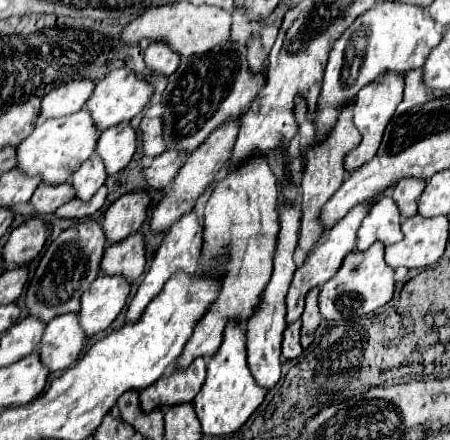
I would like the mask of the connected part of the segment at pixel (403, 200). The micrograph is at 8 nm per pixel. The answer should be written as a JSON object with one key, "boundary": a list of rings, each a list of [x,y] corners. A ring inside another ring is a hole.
{"boundary":[[[400,180],[400,184],[396,184],[392,198],[400,210],[400,216],[410,218],[416,214],[416,204],[424,186],[426,184],[422,180]]]}

